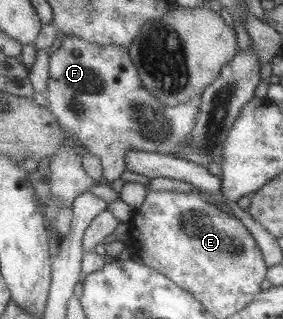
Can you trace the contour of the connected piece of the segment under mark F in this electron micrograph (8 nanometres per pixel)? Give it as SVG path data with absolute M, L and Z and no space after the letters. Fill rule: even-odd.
M61 36L61 39L55 44L56 48L49 51L49 76L44 94L48 102L48 110L55 116L61 128L70 128L76 134L84 150L96 154L101 162L104 180L110 184L126 170L124 154L128 150L140 150L174 157L174 152L180 146L184 146L194 126L196 110L200 104L199 97L176 106L163 105L140 84L136 67L132 64L126 47L100 46L76 36Z

